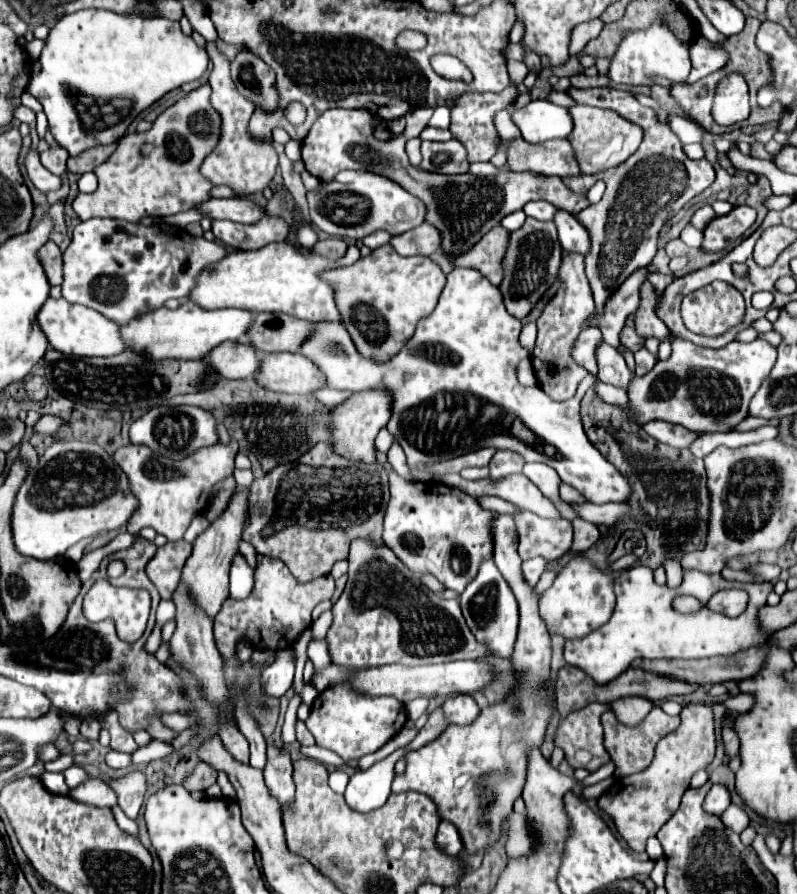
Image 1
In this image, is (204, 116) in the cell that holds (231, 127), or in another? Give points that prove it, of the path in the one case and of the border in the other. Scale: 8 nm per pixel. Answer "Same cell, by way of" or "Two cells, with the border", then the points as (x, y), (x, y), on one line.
Two cells, with the border (205, 80), (211, 87), (210, 103), (221, 117), (221, 133), (218, 144), (200, 165), (200, 173), (205, 177), (205, 180), (211, 181), (213, 186)

